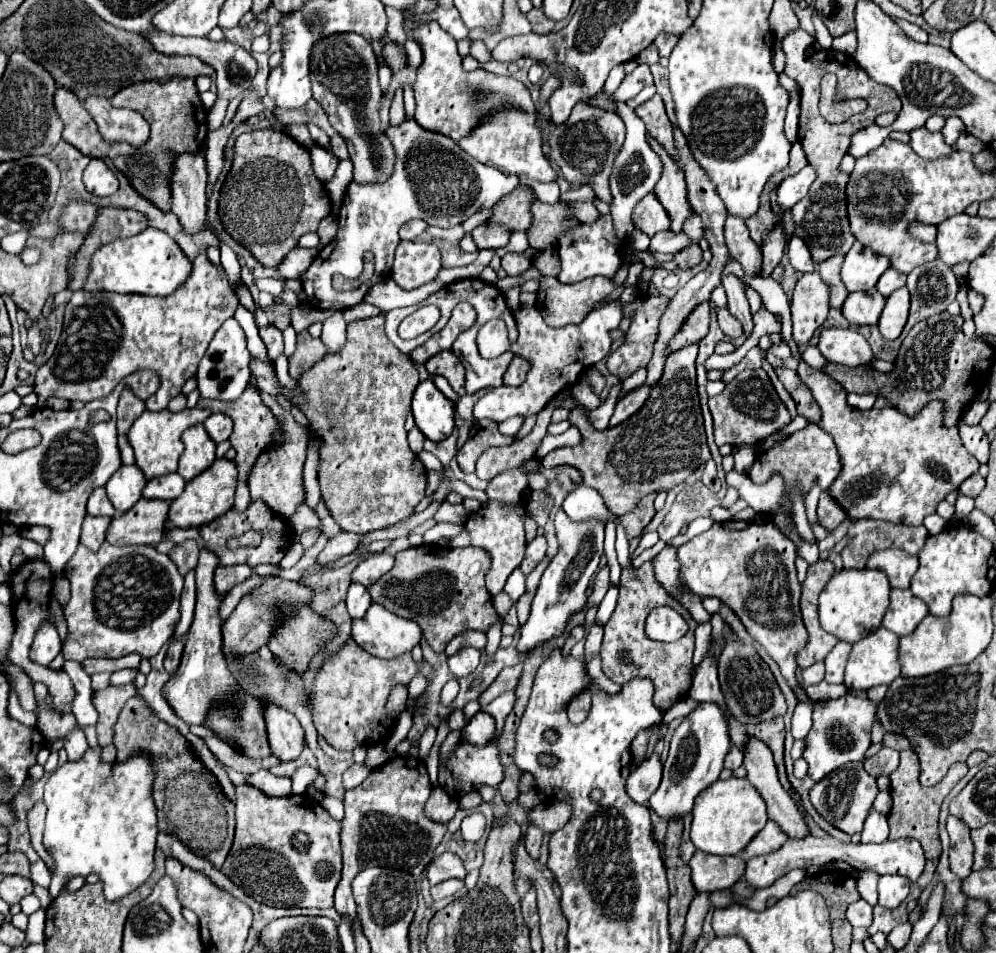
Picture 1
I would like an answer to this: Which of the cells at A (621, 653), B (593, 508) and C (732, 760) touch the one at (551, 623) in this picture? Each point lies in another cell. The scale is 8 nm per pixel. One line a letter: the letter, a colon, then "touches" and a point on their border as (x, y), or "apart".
A: apart
B: touches (581, 521)
C: apart

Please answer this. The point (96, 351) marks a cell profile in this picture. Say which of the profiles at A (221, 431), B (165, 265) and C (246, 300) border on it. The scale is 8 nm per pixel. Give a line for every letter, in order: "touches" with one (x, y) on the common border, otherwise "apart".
A: apart
B: touches (141, 293)
C: touches (236, 296)

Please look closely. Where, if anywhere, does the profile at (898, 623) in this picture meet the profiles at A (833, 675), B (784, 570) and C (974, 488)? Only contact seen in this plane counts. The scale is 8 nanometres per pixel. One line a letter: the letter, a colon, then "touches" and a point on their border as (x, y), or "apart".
A: apart
B: apart
C: apart

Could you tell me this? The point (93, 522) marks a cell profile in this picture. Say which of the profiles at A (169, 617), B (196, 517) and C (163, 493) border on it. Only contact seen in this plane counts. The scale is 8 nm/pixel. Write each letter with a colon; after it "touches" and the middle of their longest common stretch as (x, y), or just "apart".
A: touches (89, 548)
B: apart
C: apart

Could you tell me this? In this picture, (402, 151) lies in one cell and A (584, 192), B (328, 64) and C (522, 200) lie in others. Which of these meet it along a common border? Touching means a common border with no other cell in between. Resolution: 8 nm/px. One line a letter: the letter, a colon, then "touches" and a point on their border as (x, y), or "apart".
A: apart
B: touches (393, 168)
C: touches (506, 195)

